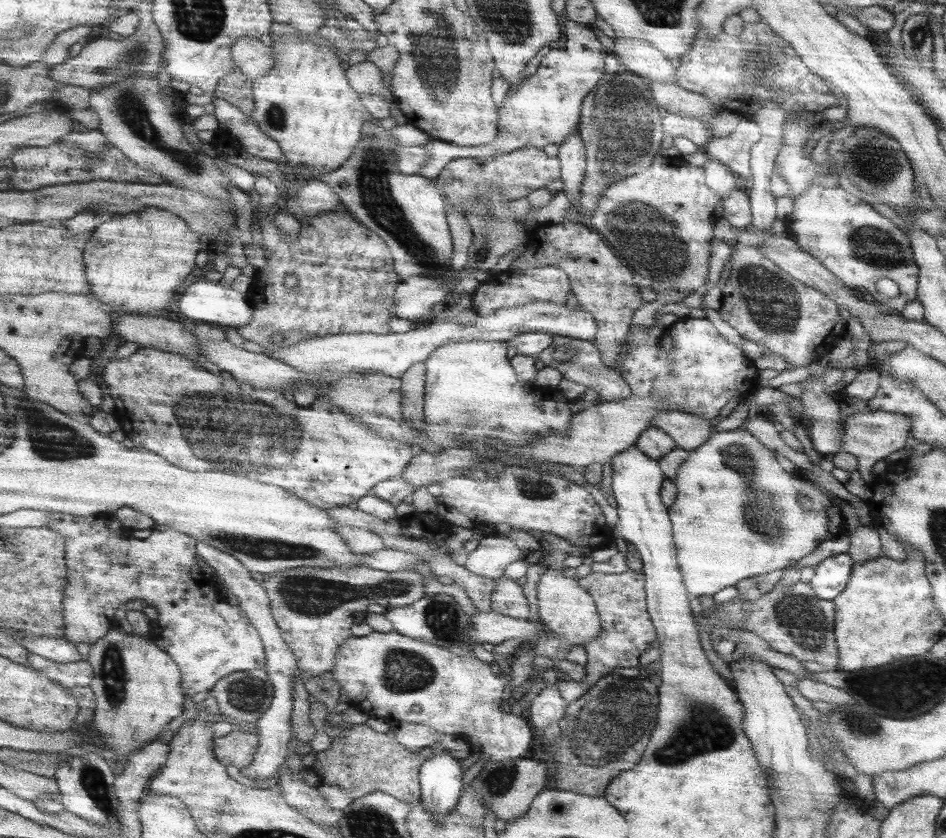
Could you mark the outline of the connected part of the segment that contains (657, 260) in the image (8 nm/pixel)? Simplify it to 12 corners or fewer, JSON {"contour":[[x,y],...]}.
{"contour":[[705,168],[615,182],[591,226],[645,280],[691,296],[711,280]]}

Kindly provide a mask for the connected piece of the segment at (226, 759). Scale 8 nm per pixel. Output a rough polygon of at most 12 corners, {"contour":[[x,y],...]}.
{"contour":[[235,728],[217,738],[225,766],[249,770],[259,752],[259,734]]}

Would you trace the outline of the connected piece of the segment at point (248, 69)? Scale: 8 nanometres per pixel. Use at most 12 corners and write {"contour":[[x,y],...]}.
{"contour":[[259,38],[231,46],[237,70],[251,82],[267,76],[273,46]]}

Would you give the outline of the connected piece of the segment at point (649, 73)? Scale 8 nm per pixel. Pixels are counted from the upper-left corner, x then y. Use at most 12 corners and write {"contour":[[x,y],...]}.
{"contour":[[615,38],[621,68],[675,84],[677,70],[655,44]]}

